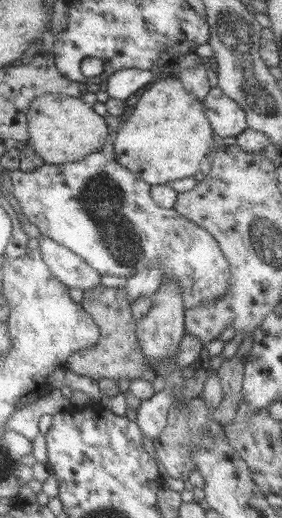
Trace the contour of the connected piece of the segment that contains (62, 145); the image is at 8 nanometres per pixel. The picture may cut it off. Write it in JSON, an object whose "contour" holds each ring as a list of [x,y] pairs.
{"contour":[[[44,94],[34,98],[29,112],[29,144],[49,165],[83,161],[91,154],[101,151],[109,143],[109,134],[113,135],[107,126],[107,120],[93,110],[93,105],[89,106],[81,98]]]}

